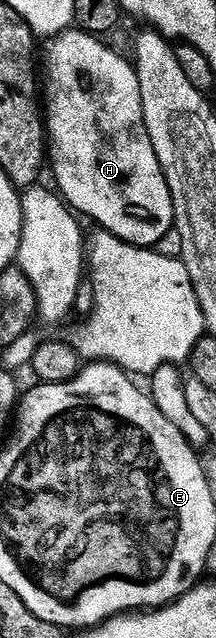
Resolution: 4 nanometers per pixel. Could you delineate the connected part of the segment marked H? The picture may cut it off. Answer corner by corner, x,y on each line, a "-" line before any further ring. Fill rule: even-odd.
73,27
71,29
65,29
64,32
60,33
57,35
57,37
51,38
47,42
48,45
48,50
45,51
43,50
42,53
42,93
43,96
46,98
46,149
47,152
50,154
50,173
52,169
52,173
54,176
56,176
56,182
54,182
55,188
58,190
59,194
61,197
64,198
65,202
77,214
83,215
85,213
86,216
89,217
90,220
92,221
97,221
96,225
99,226
101,229
105,229
106,232
110,232
114,234
118,239
122,239
126,243
130,243
131,245
143,245
145,247
154,247
158,243
160,239
168,231
170,231
174,227
174,203
172,202
172,196
170,195
170,187
166,183
166,179
162,175
162,167
158,163
158,155
154,155
154,143
150,143
150,135
146,131
146,127
144,126
144,112
142,111
142,91
138,87
138,75
136,74
136,67
135,64
131,60
128,61
124,57
119,57
118,54
115,53
114,50
111,49
110,46
108,45
103,45
101,38
99,36
93,35
91,33
86,33
84,32
83,29
79,27

